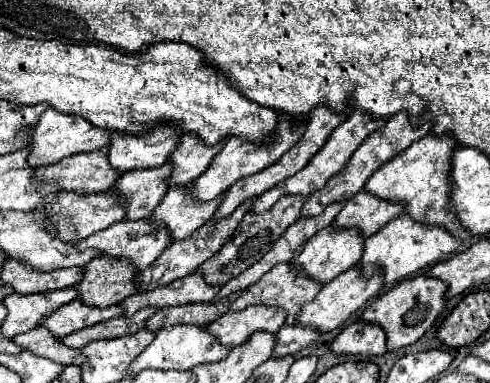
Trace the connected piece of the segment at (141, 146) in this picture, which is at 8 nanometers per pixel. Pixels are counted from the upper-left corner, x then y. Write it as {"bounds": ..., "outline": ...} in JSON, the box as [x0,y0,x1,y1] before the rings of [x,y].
{"bounds":[109,123,181,173],"outline":[[[163,123],[163,127],[155,127],[151,135],[119,135],[111,133],[109,145],[109,163],[121,173],[133,169],[161,167],[167,161],[167,155],[175,151],[175,143],[179,143],[181,135],[171,131]]]}

